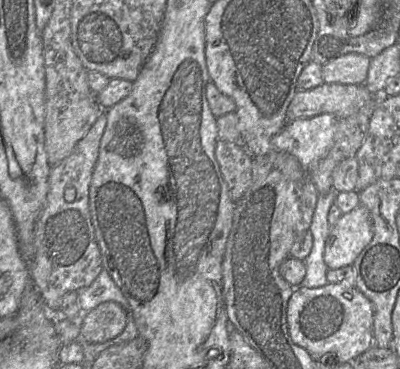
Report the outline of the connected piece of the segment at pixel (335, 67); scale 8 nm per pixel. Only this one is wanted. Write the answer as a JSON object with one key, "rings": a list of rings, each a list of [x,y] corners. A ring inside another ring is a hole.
{"rings":[[[358,53],[342,55],[322,66],[326,84],[362,85],[366,82],[371,59]]]}

